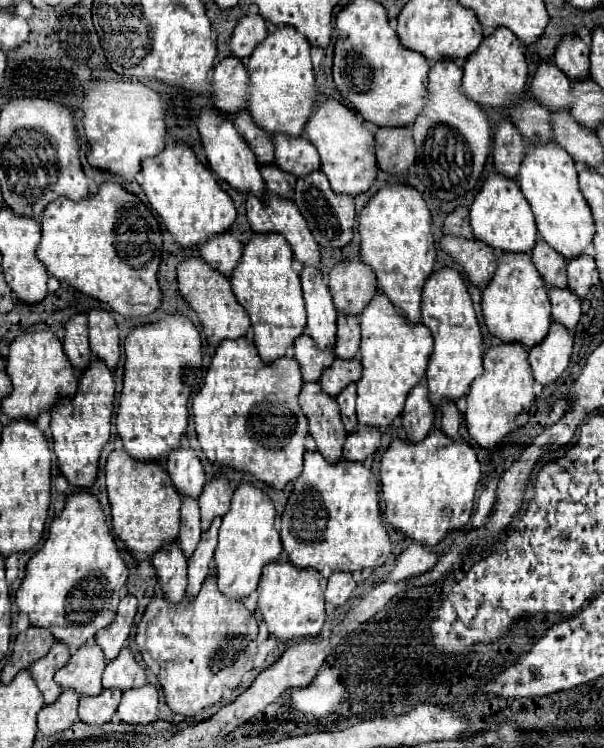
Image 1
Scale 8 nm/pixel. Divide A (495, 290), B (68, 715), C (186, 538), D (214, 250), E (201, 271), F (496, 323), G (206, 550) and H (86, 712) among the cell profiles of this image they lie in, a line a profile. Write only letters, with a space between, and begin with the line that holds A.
A F
B
C
D
E
G
H

